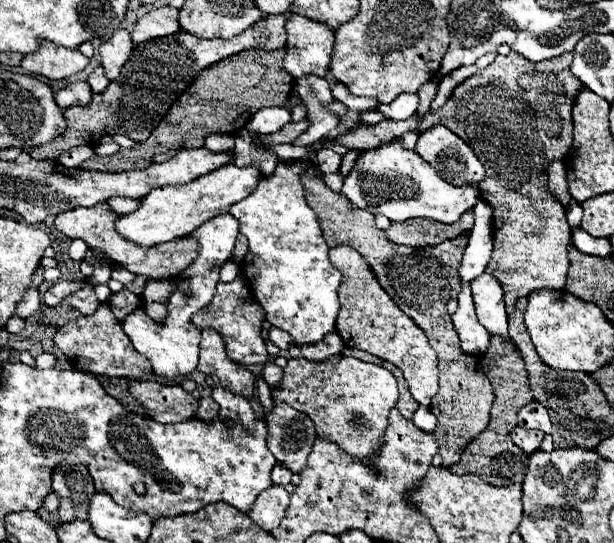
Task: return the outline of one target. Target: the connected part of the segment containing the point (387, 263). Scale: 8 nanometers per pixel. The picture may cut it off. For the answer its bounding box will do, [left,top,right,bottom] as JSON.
[301,162,493,468]

